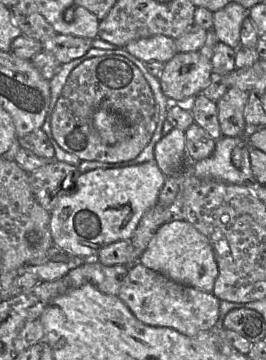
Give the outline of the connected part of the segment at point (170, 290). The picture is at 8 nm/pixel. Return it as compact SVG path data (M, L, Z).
M140 262L129 267L118 297L144 324L171 327L187 336L211 330L219 318L220 300L212 292L177 283Z

